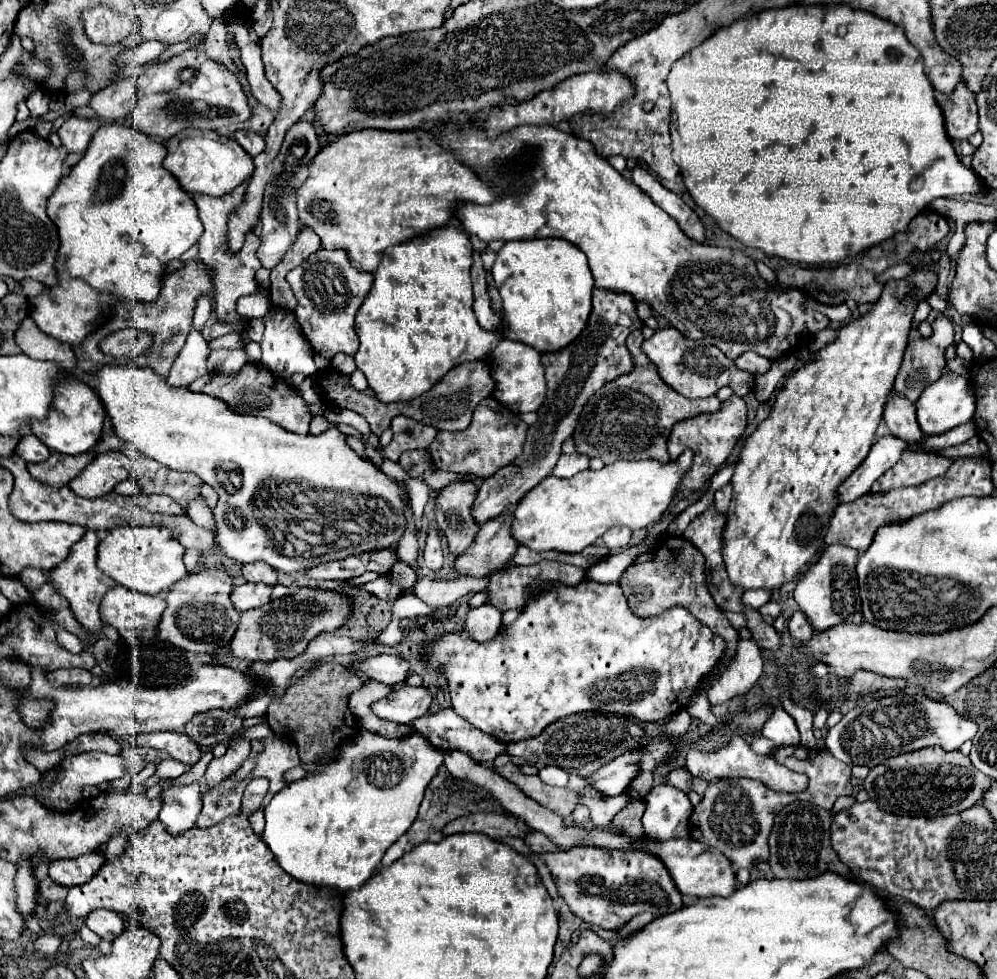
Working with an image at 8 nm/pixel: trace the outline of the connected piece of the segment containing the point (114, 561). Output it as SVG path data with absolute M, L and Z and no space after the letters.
M113 527L99 541L97 567L135 593L159 595L179 579L187 577L183 553L185 547L175 539L175 535L171 535L171 531L167 531L167 527Z

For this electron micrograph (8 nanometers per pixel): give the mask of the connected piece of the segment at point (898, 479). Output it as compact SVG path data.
M903 451L899 461L883 473L871 487L871 493L883 493L895 487L915 487L929 479L941 477L949 467L953 459L945 459L941 455L933 455L927 451Z

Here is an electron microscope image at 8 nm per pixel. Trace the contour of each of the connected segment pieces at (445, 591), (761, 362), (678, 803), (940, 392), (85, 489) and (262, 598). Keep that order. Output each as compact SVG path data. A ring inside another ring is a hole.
M419 577L413 585L413 593L423 599L431 607L445 607L465 595L473 595L479 591L485 591L489 585L489 579L471 579L471 577L457 577L451 581L435 581L429 577Z
M745 353L739 359L735 359L735 363L739 369L743 367L743 371L749 371L753 375L763 375L769 369L769 361L763 359L761 355L755 355L755 353Z
M667 783L657 785L645 797L645 807L643 827L649 837L679 839L689 835L689 817L693 805L683 791Z
M943 371L941 379L929 385L919 401L915 403L917 407L917 421L919 427L925 435L941 435L943 431L949 431L951 427L957 427L961 423L969 423L975 415L975 393L971 391L969 379L953 373L953 371Z
M105 451L99 453L83 473L79 473L69 487L87 499L97 499L113 491L117 483L129 477L131 459L121 451Z
M243 583L233 589L231 601L233 601L235 609L239 613L243 613L253 607L261 607L261 605L269 603L271 591L273 591L273 585L267 585L267 583Z

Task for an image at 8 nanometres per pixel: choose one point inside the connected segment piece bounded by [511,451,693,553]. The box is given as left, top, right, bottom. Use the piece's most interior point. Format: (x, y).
(567, 515)

